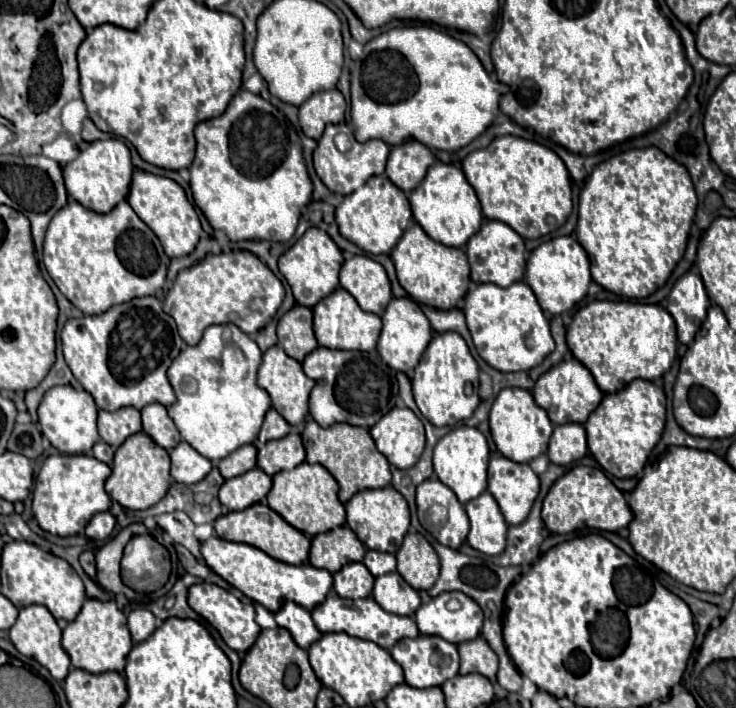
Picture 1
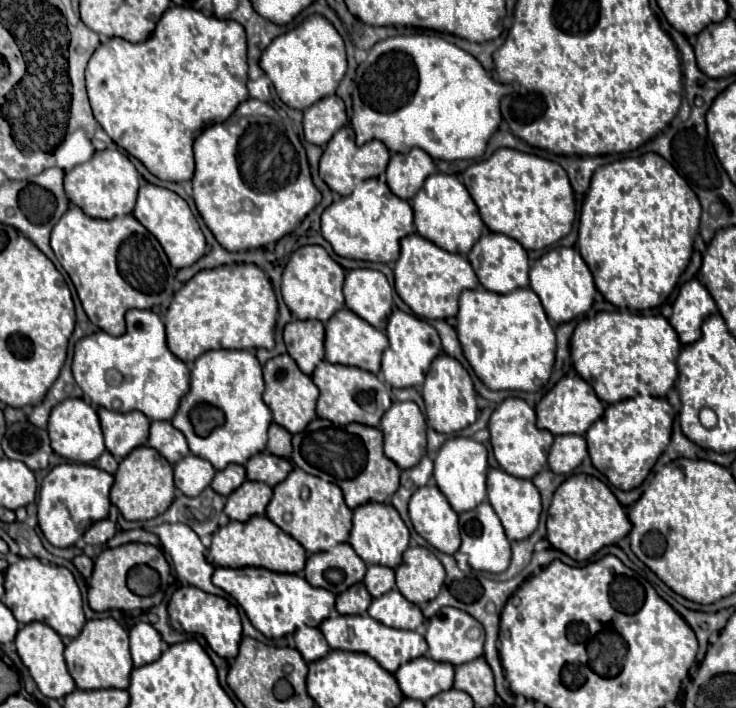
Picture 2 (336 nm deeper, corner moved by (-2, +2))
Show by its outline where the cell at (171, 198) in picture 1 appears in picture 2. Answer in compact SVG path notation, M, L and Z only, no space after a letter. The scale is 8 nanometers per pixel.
M146 184L140 188L138 192L138 202L134 208L134 218L150 232L156 236L156 240L160 242L160 246L164 248L164 252L168 254L168 260L172 262L172 266L176 270L180 268L188 268L194 262L198 262L204 252L206 252L206 238L198 226L198 220L194 218L190 206L172 190L168 188L160 188L154 184Z

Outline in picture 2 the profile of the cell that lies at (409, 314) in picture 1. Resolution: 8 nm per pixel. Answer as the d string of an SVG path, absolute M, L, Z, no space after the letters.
M396 308L388 320L386 336L390 340L390 346L382 354L382 374L384 374L386 382L394 388L416 388L416 390L420 390L432 360L442 352L438 332L426 320L412 316L412 314L406 314L406 312Z

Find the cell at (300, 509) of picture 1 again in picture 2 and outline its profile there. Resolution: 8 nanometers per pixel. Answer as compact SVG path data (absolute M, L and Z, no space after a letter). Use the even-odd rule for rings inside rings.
M294 468L288 478L274 488L274 496L266 508L266 516L286 534L298 540L310 554L326 552L332 546L346 542L352 530L352 510L346 506L342 490L336 484L324 482L322 478L306 474L300 468ZM304 488L308 490L306 498L302 496Z

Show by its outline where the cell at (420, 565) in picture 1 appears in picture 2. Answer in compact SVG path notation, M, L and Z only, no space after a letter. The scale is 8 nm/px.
M414 546L404 552L404 562L396 570L396 588L412 604L422 604L438 596L444 578L442 562L430 550Z

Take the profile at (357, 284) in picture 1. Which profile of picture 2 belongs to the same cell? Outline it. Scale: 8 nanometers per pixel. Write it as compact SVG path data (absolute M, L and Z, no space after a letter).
M350 270L344 280L346 308L378 330L386 330L392 312L392 288L378 270Z

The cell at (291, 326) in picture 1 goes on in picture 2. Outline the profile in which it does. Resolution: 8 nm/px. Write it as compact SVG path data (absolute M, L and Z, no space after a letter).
M292 320L284 328L288 354L304 374L312 374L324 360L324 324L320 320Z

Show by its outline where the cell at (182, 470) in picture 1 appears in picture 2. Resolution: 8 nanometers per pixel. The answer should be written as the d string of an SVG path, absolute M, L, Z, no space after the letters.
M188 454L174 464L174 482L184 496L198 496L206 486L210 486L214 474L214 466L194 454Z

